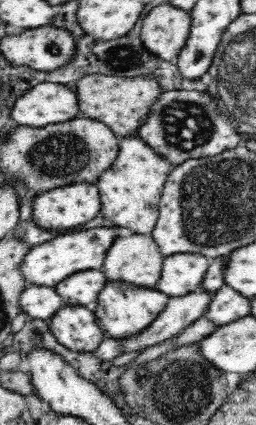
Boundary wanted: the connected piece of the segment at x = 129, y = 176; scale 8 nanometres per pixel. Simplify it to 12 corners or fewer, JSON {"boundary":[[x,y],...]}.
{"boundary":[[123,138],[96,182],[101,214],[151,235],[175,167],[141,138]]}

